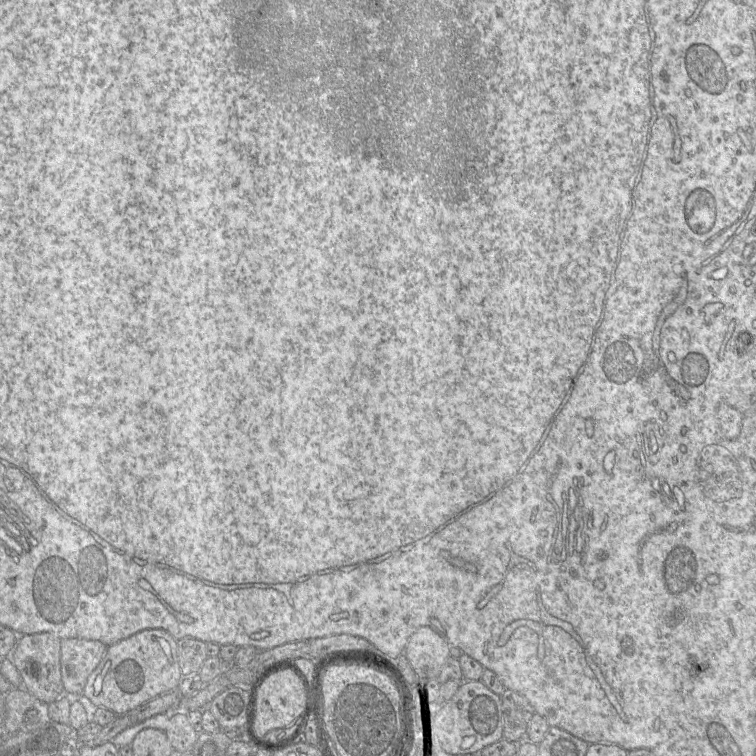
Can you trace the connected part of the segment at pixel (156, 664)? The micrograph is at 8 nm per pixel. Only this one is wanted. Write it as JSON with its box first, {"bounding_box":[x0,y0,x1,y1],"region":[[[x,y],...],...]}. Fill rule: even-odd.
{"bounding_box":[82,629,182,716],"region":[[[145,629],[108,646],[104,657],[88,677],[82,695],[90,701],[92,709],[103,707],[118,716],[176,690],[182,677],[177,639],[163,629]]]}

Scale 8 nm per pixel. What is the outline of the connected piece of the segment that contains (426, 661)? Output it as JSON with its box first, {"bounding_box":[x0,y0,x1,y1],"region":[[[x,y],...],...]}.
{"bounding_box":[403,626,451,682],"region":[[[429,626],[419,627],[408,639],[403,654],[420,682],[436,679],[447,658],[451,645]]]}

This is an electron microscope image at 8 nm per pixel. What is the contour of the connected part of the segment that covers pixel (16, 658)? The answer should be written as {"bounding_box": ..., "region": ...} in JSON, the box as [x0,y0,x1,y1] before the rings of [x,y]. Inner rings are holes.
{"bounding_box":[9,632,64,704],"region":[[[42,632],[20,636],[9,659],[21,676],[21,686],[33,695],[39,704],[50,704],[64,693],[61,679],[60,652],[61,639],[50,633]]]}

